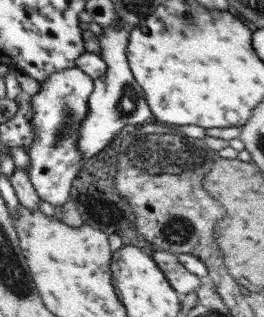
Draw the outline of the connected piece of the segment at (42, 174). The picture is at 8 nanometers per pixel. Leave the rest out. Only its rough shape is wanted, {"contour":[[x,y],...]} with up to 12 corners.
{"contour":[[75,66],[30,98],[38,197],[70,198],[94,78]]}

